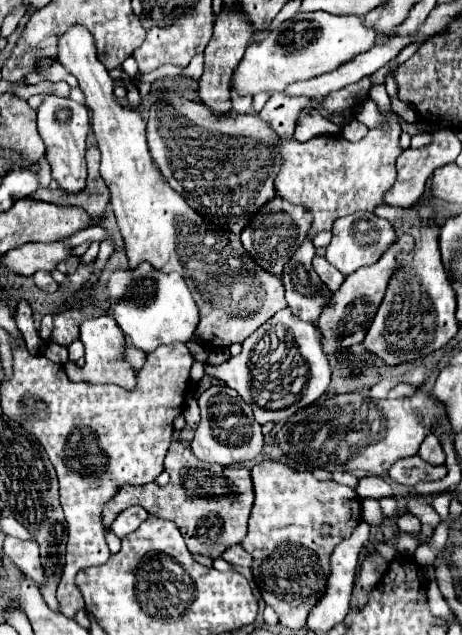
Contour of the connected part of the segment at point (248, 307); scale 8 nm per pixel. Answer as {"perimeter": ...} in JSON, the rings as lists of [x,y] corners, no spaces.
{"perimeter":[[[75,25],[61,35],[59,61],[77,77],[87,99],[85,105],[91,109],[91,127],[101,151],[101,177],[111,191],[111,205],[125,241],[129,269],[149,263],[157,271],[177,271],[189,291],[193,291],[199,307],[201,319],[195,337],[211,349],[243,343],[257,327],[287,307],[281,277],[259,267],[237,235],[205,221],[165,183],[147,149],[143,115],[137,109],[123,107],[113,95],[113,79],[97,59],[93,37],[85,27]]]}

